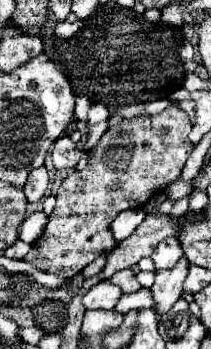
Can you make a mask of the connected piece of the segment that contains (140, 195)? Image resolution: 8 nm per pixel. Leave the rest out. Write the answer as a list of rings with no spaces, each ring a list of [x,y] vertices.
[[[175,103],[159,115],[129,119],[109,127],[97,147],[89,151],[87,167],[73,171],[59,185],[57,207],[25,261],[45,273],[71,279],[103,253],[111,253],[119,245],[111,233],[115,215],[125,209],[143,209],[151,197],[159,195],[181,175],[193,151],[189,141],[191,127],[189,115]]]

